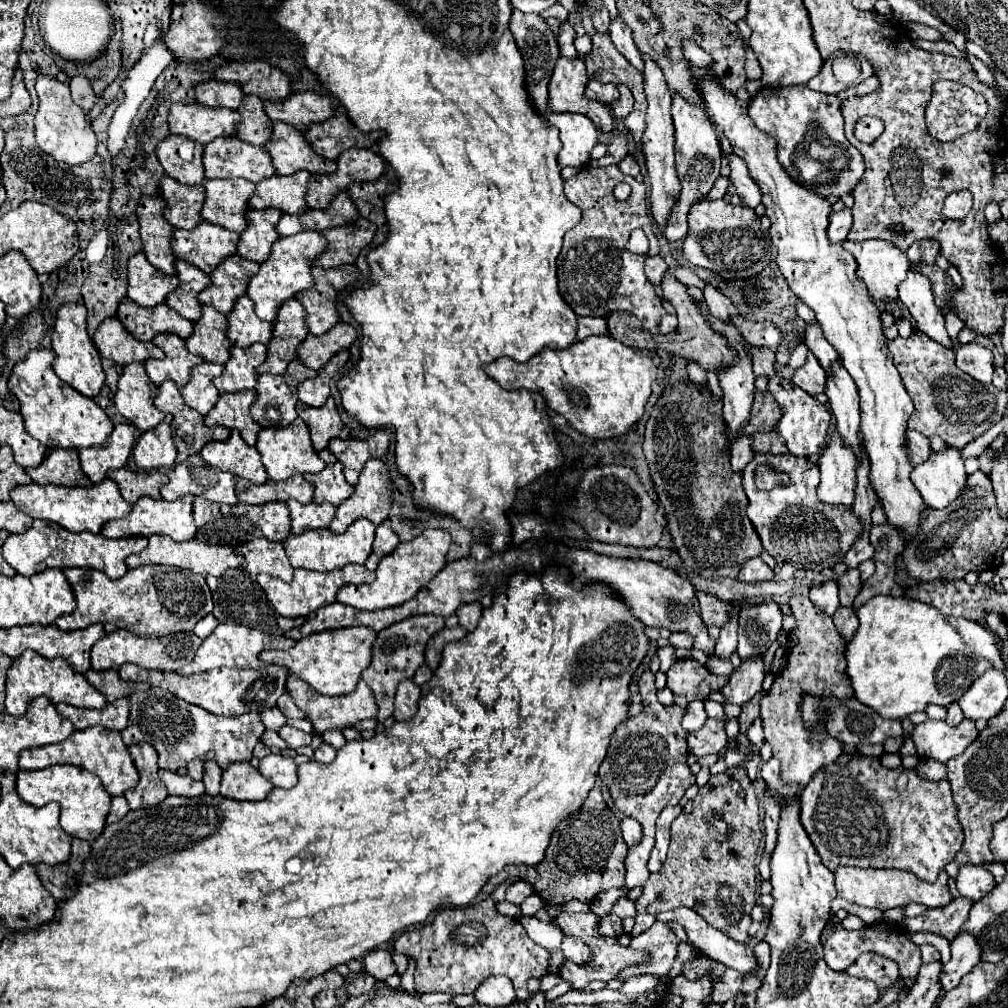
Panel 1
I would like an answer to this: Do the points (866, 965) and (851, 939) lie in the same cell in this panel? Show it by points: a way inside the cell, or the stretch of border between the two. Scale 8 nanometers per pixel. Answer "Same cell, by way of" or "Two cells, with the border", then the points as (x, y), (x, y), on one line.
Two cells, with the border (846, 971), (864, 953), (875, 953), (898, 964), (901, 980)

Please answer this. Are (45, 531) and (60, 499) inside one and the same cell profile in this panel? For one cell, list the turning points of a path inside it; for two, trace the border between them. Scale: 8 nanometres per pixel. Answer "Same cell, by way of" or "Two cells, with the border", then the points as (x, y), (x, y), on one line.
Two cells, with the border (34, 519), (56, 522), (59, 526), (63, 526), (65, 530), (69, 530), (69, 532), (79, 533), (87, 531), (91, 532), (91, 534), (101, 533)

